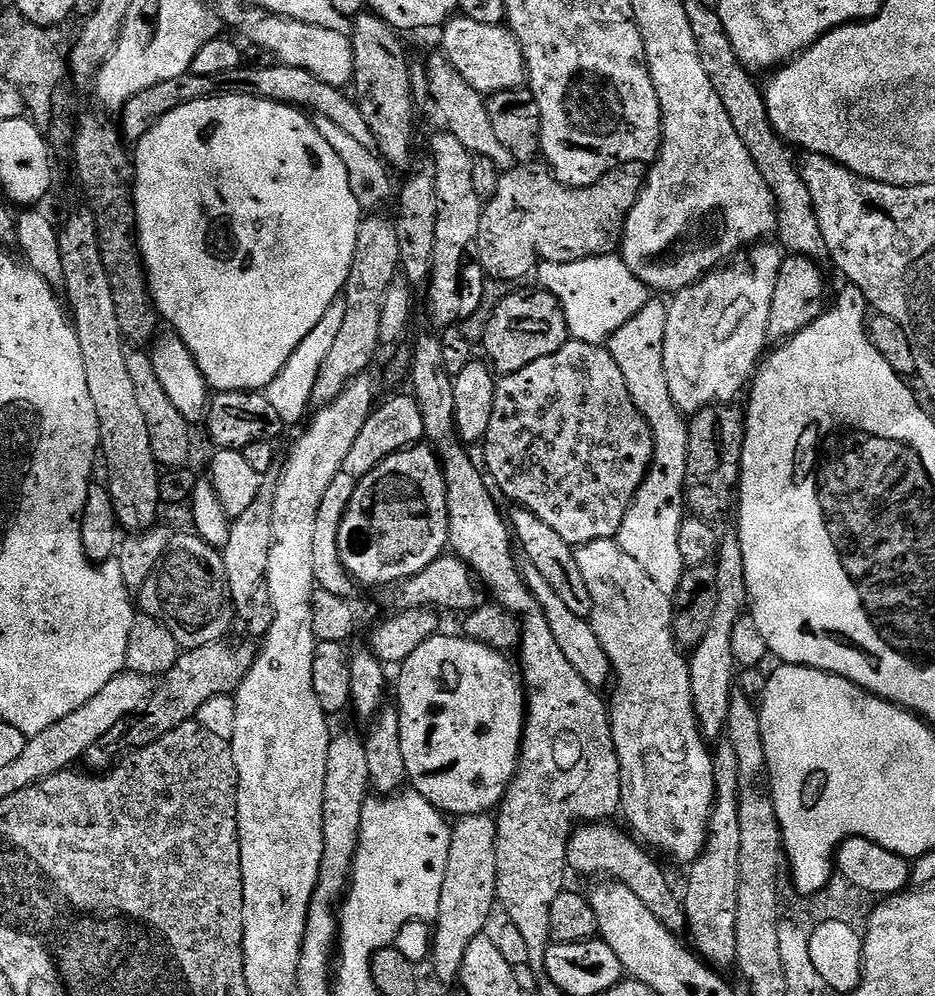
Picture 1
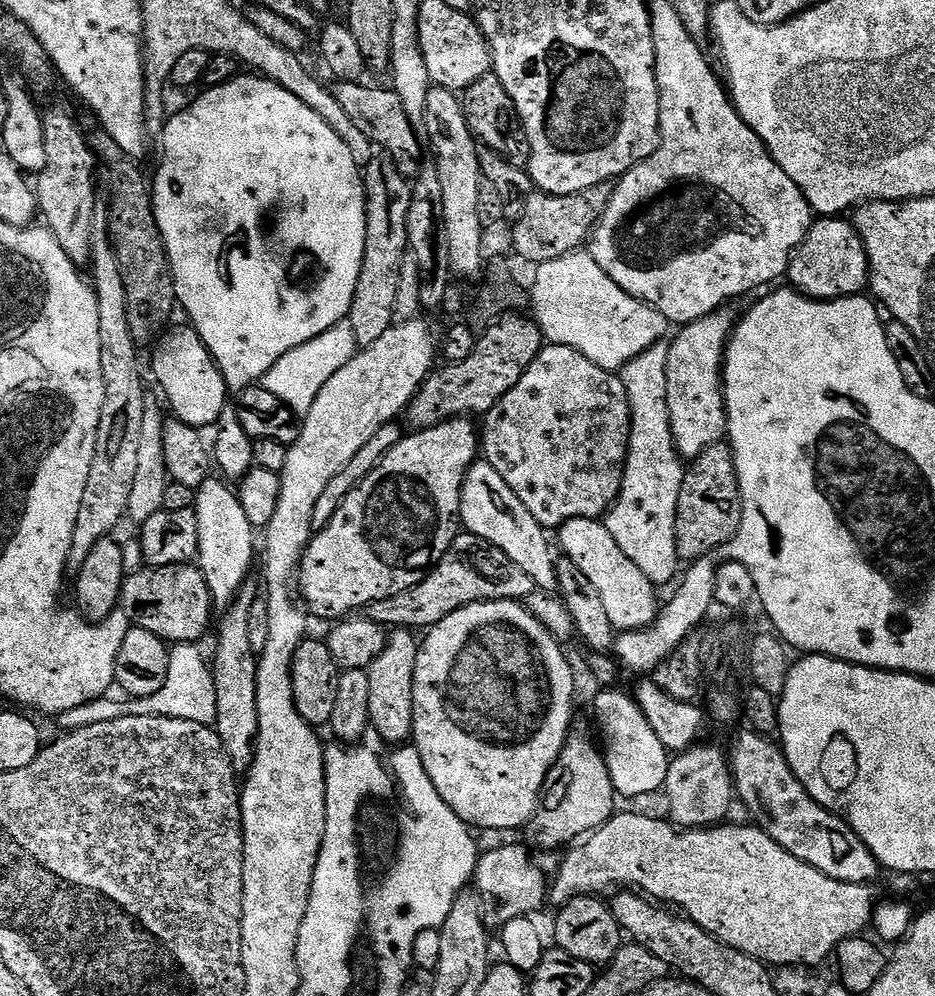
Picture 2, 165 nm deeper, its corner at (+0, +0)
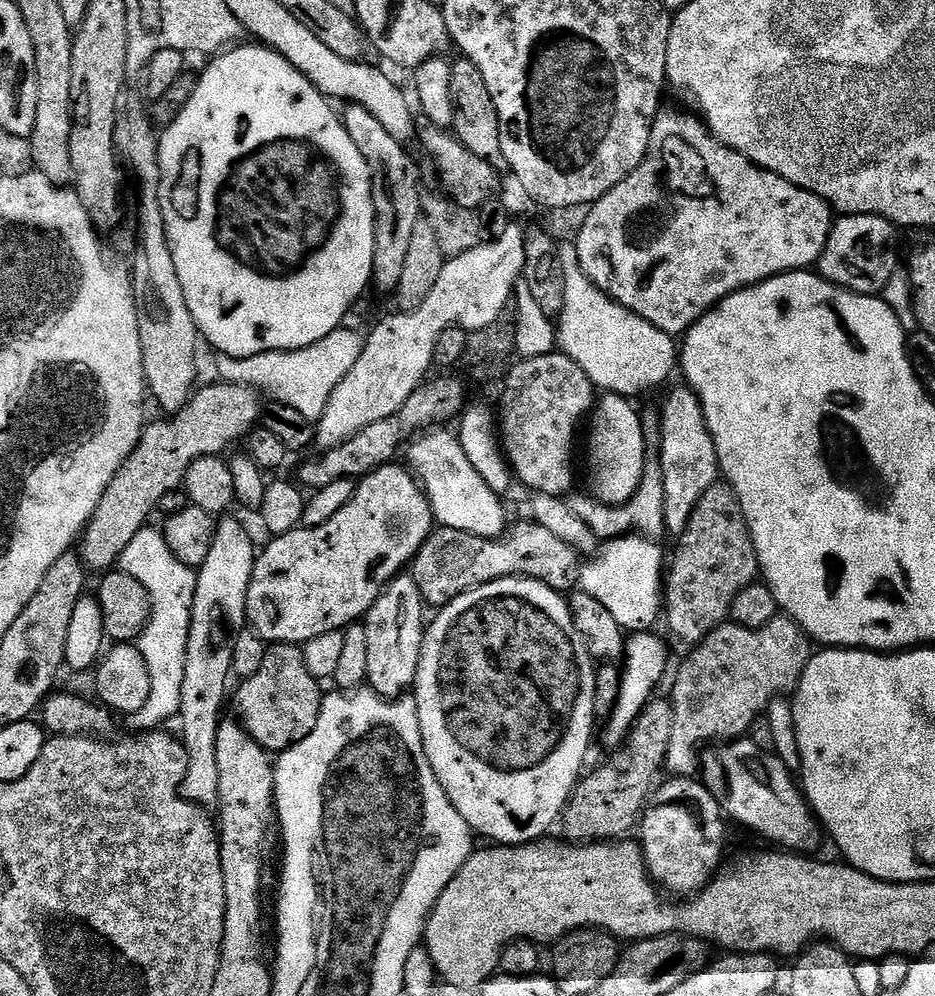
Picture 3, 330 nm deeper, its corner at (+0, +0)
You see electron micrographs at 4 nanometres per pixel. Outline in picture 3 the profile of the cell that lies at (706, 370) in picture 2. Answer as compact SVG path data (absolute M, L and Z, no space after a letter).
M687 386L676 388L664 404L660 422L660 461L658 467L664 477L664 523L676 538L683 537L694 510L710 489L717 487L721 461L716 459L716 443L704 417L700 399Z

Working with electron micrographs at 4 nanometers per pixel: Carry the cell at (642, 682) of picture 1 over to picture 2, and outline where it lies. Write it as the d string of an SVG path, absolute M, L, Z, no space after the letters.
M574 518L558 529L558 536L560 536L560 548L564 551L561 553L567 559L572 560L574 566L578 566L578 570L582 570L582 574L586 574L590 586L594 586L594 590L598 590L598 598L602 598L606 615L610 618L617 633L642 629L653 623L658 613L657 585L653 584L650 578L646 578L646 574L642 574L642 570L638 570L638 566L634 566L634 562L630 562L630 558L626 558L626 554L622 554L622 549L619 548L618 542L614 542L614 534L610 534L607 523L590 518Z

